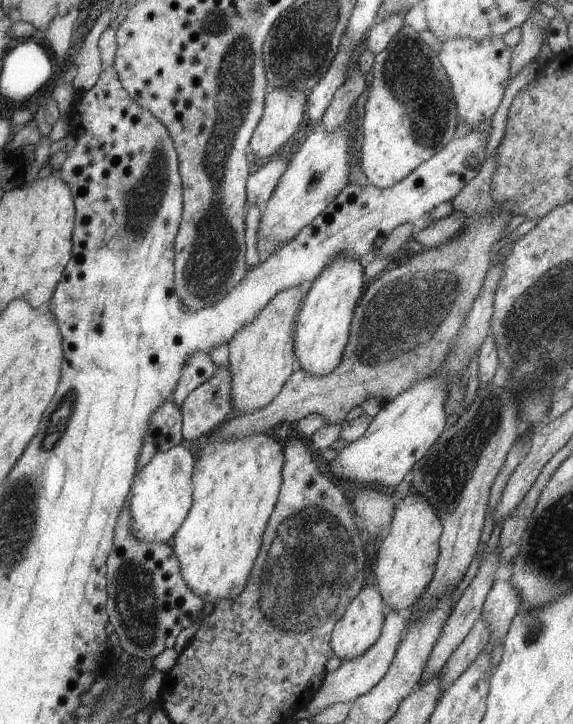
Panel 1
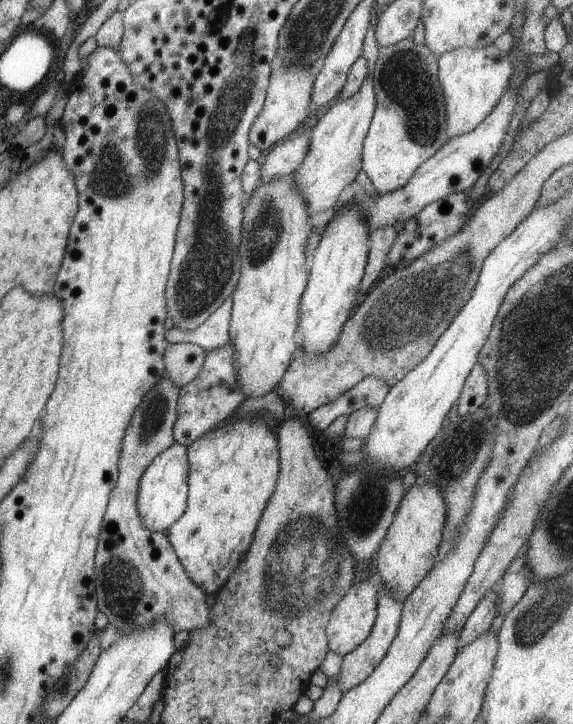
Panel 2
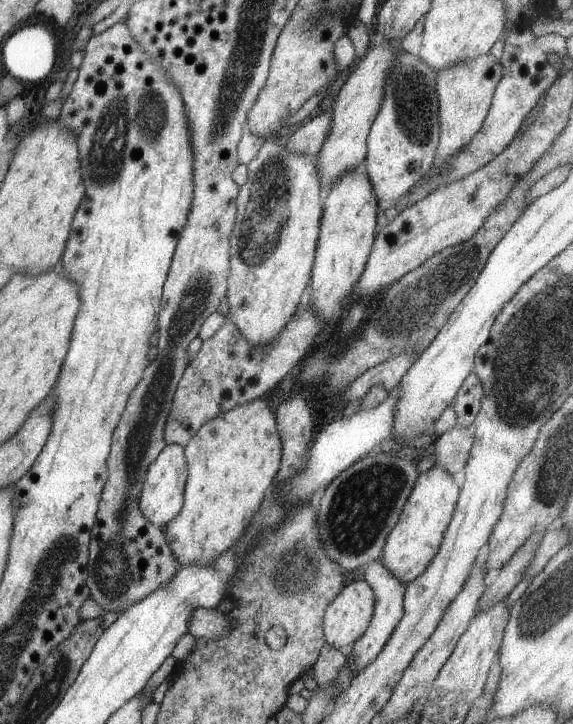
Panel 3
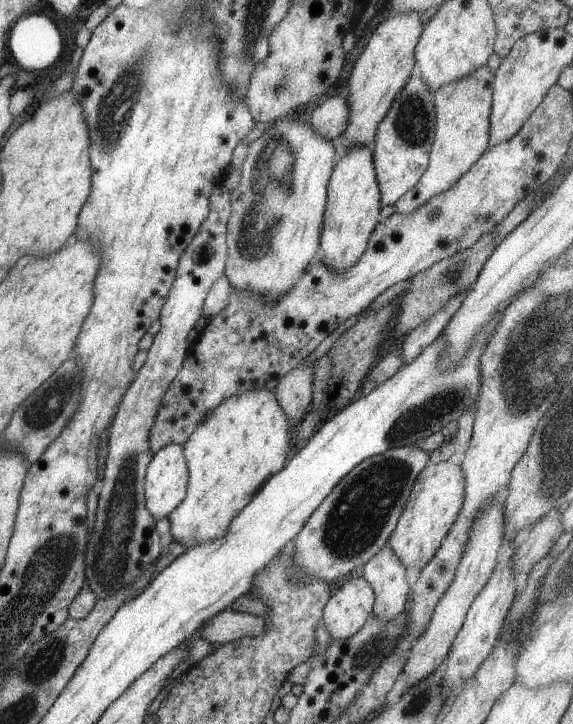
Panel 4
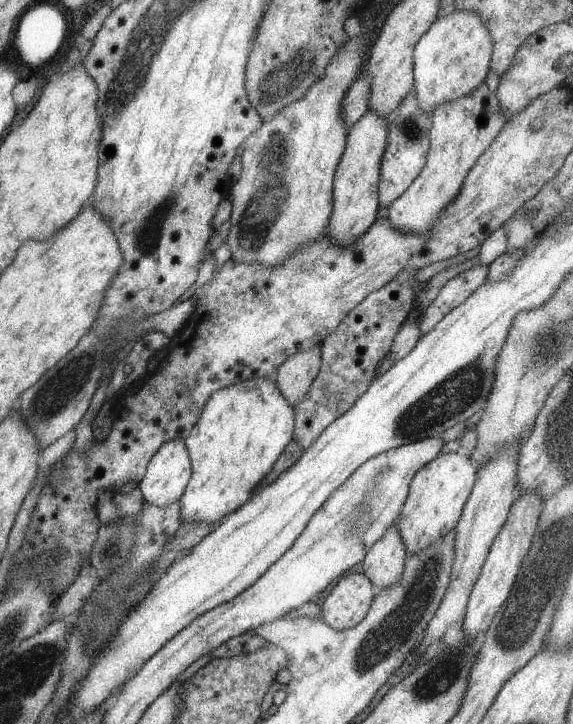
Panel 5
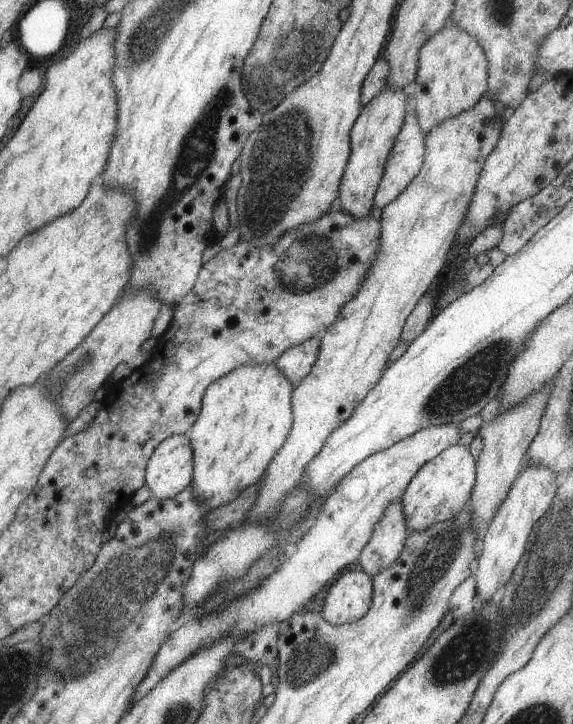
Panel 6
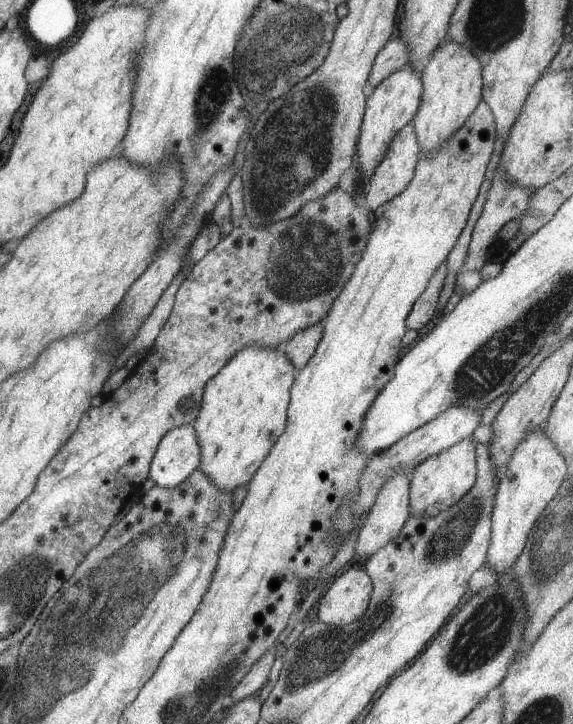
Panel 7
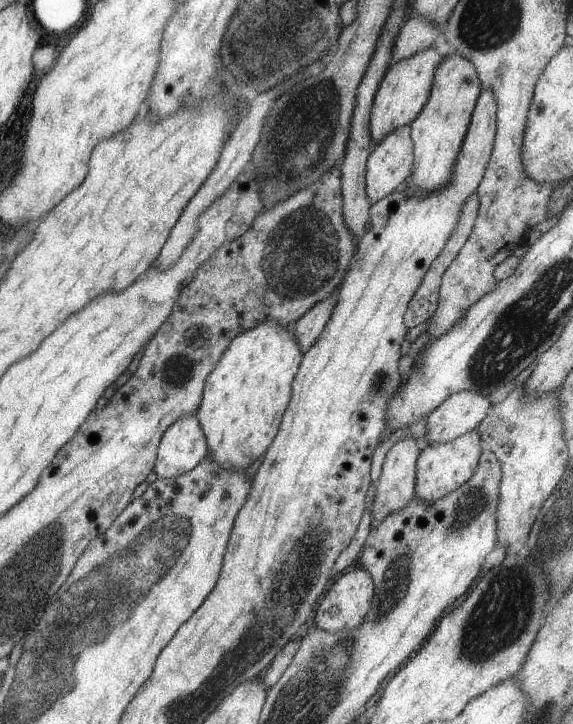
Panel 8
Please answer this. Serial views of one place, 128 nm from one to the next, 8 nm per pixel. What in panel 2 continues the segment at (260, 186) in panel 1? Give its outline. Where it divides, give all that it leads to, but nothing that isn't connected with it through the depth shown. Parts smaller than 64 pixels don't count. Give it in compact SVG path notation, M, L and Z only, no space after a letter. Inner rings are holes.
M298 131L290 136L288 136L288 140L284 142L284 144L278 143L273 149L266 153L265 164L261 165L261 173L260 178L262 181L276 181L277 179L281 179L284 177L288 177L294 170L300 166L301 160L304 160L306 156L307 150L309 149L309 140L310 134L309 132L303 132L302 134Z

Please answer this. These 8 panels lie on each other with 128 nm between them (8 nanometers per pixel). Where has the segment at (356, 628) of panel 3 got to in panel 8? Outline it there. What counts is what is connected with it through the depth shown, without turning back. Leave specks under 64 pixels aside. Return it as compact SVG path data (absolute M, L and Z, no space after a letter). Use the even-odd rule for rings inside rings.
M353 565L330 582L314 609L316 626L325 631L356 629L371 609L374 596L374 581L371 574L361 566Z

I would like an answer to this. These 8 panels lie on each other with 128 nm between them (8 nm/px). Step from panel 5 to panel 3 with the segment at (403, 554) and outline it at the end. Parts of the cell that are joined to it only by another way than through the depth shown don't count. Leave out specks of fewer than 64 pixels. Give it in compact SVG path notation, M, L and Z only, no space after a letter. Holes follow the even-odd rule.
M381 560L367 562L364 569L365 581L372 587L375 596L375 607L365 633L347 650L349 668L355 673L354 676L361 673L380 654L404 612L403 596L406 586L383 565Z

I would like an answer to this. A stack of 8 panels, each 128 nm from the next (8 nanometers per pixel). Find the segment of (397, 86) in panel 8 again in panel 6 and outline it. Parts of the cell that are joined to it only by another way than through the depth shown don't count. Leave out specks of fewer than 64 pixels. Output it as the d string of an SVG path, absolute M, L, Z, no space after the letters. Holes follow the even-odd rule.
M388 88L382 89L361 108L350 133L351 153L339 188L341 210L354 218L370 215L370 210L375 206L376 189L406 113L406 97L403 92L391 91Z

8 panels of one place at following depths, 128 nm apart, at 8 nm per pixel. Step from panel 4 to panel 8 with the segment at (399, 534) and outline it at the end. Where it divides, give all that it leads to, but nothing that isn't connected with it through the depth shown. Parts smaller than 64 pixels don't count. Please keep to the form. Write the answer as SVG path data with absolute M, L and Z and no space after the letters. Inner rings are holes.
M478 430L450 442L422 445L417 460L415 497L432 504L466 484L475 473L482 451Z

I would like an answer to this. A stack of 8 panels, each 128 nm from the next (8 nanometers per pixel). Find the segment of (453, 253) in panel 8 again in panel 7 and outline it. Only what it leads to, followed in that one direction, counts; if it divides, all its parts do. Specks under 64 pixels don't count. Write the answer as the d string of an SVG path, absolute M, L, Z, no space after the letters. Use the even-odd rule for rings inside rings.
M446 262L442 263L432 275L426 290L414 303L410 314L406 317L407 330L423 333L431 325L431 320L438 310L438 297L446 278Z

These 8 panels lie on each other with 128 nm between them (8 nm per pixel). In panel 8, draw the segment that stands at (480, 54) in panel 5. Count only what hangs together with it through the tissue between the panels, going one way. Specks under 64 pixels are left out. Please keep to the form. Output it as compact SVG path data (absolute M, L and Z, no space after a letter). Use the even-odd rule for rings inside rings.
M451 53L442 58L435 70L428 100L409 124L414 155L412 172L405 184L409 186L409 193L412 189L421 195L435 193L451 181L456 157L482 89L477 70L468 57Z

